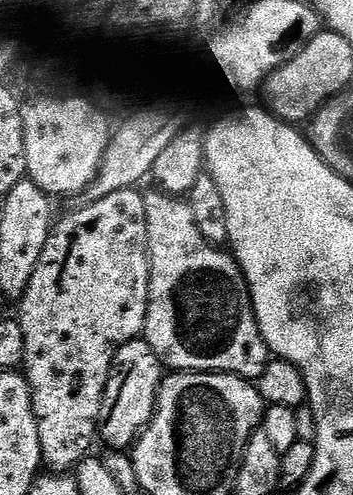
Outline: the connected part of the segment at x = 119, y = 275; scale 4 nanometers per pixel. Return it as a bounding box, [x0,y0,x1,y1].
[19,188,149,475]

